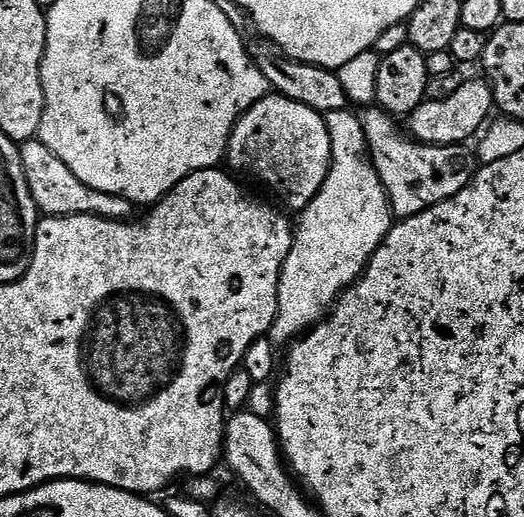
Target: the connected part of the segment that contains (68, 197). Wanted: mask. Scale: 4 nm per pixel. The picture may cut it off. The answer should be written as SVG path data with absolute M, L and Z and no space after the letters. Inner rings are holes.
M39 139L25 141L20 145L20 158L26 175L26 183L30 187L30 195L34 199L37 210L44 217L69 217L70 215L90 215L105 217L108 221L131 221L134 217L134 206L122 195L110 195L106 191L94 191L94 187L86 187L50 147L46 147Z

